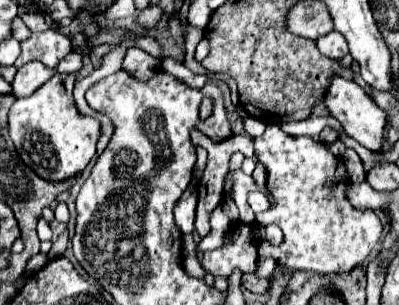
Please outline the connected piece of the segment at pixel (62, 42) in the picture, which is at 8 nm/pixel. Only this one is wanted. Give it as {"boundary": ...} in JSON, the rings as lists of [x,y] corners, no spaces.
{"boundary":[[[54,30],[32,32],[32,36],[22,42],[22,54],[16,60],[16,68],[22,68],[32,60],[40,60],[48,68],[56,68],[60,58],[70,54],[70,50],[70,40],[64,34],[58,34]]]}

